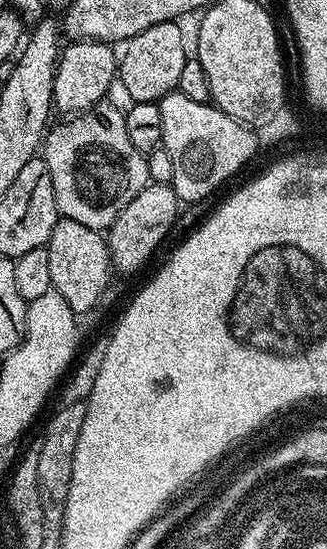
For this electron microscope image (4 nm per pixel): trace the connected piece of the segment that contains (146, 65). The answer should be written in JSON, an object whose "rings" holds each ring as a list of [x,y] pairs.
{"rings":[[[177,22],[154,24],[151,28],[144,29],[138,36],[134,36],[124,43],[118,61],[117,78],[120,87],[127,91],[129,97],[136,103],[157,103],[169,91],[177,88],[180,73],[188,58],[186,52],[186,39],[178,28]]]}

